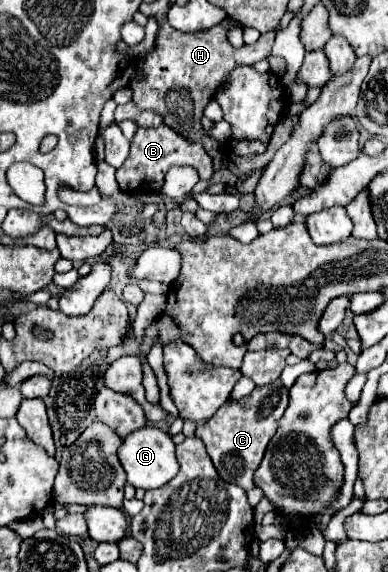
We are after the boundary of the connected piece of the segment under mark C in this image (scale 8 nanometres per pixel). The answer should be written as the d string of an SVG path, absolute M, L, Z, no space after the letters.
M279 380L255 388L249 396L239 402L223 404L213 418L197 426L195 434L205 442L207 454L211 456L219 476L231 484L241 486L243 490L253 488L253 474L263 460L263 452L273 438L279 418L283 416L289 402L289 390L281 386Z

